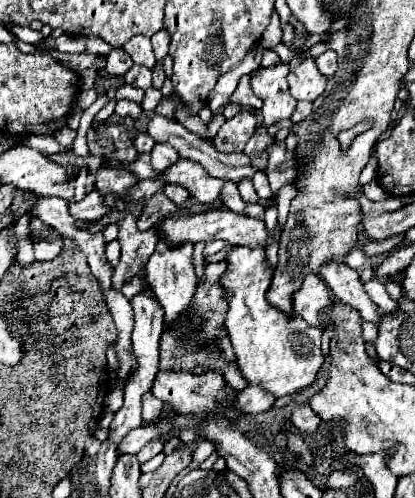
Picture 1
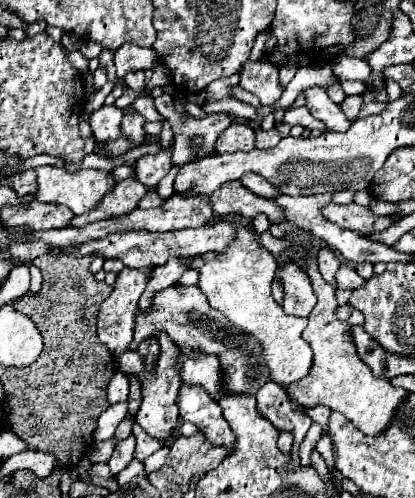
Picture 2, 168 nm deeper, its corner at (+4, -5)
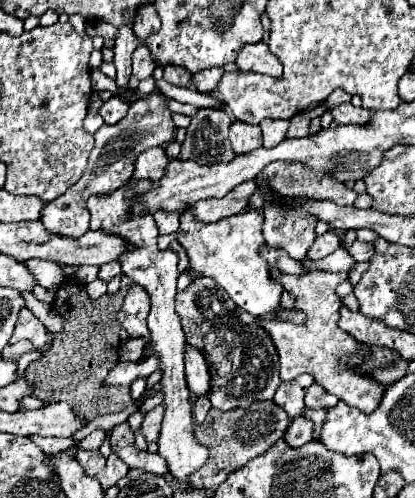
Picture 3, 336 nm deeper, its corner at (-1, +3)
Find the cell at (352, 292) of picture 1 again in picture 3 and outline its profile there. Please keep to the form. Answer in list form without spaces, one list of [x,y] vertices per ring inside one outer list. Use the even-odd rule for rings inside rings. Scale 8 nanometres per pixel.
[[[329,230],[329,232],[325,232],[323,236],[317,236],[317,238],[315,238],[315,242],[313,242],[313,246],[309,248],[307,256],[311,256],[313,260],[321,260],[323,256],[329,256],[331,252],[335,252],[339,246],[341,246],[339,236]]]

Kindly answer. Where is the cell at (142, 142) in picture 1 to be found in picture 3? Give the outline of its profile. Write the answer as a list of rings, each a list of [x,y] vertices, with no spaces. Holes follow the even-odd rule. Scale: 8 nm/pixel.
[[[111,96],[103,106],[99,108],[99,114],[103,116],[105,124],[117,124],[125,114],[127,114],[127,104],[119,96]]]

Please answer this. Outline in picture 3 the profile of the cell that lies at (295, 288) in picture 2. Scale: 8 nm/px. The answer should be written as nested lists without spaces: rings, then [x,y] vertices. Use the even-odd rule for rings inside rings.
[[[263,246],[261,254],[267,258],[269,268],[279,268],[285,274],[301,274],[301,262],[293,260],[285,250]]]

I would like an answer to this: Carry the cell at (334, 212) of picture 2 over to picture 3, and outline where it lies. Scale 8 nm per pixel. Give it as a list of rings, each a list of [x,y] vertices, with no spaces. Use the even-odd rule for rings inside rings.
[[[271,162],[263,172],[273,180],[273,188],[281,196],[311,196],[321,200],[333,200],[335,204],[353,206],[357,192],[335,180],[327,172],[313,172],[301,162]]]

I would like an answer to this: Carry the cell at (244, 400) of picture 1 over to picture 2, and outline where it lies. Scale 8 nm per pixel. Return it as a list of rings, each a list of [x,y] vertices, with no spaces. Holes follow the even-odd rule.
[[[266,382],[258,390],[256,402],[258,402],[258,412],[266,420],[270,420],[278,430],[286,430],[294,436],[294,444],[290,450],[290,466],[298,468],[298,464],[300,464],[298,450],[300,450],[300,444],[302,444],[312,420],[308,418],[308,414],[292,410],[286,390],[274,382]]]

